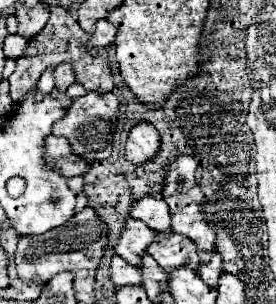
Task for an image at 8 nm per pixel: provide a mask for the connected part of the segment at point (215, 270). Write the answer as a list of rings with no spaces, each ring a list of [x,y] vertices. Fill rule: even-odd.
[[[213,253],[211,261],[199,265],[197,275],[199,275],[209,287],[215,287],[215,285],[217,285],[217,277],[219,277],[219,273],[221,273],[221,271],[219,271],[219,265],[221,265],[221,259],[219,259],[217,253]]]

